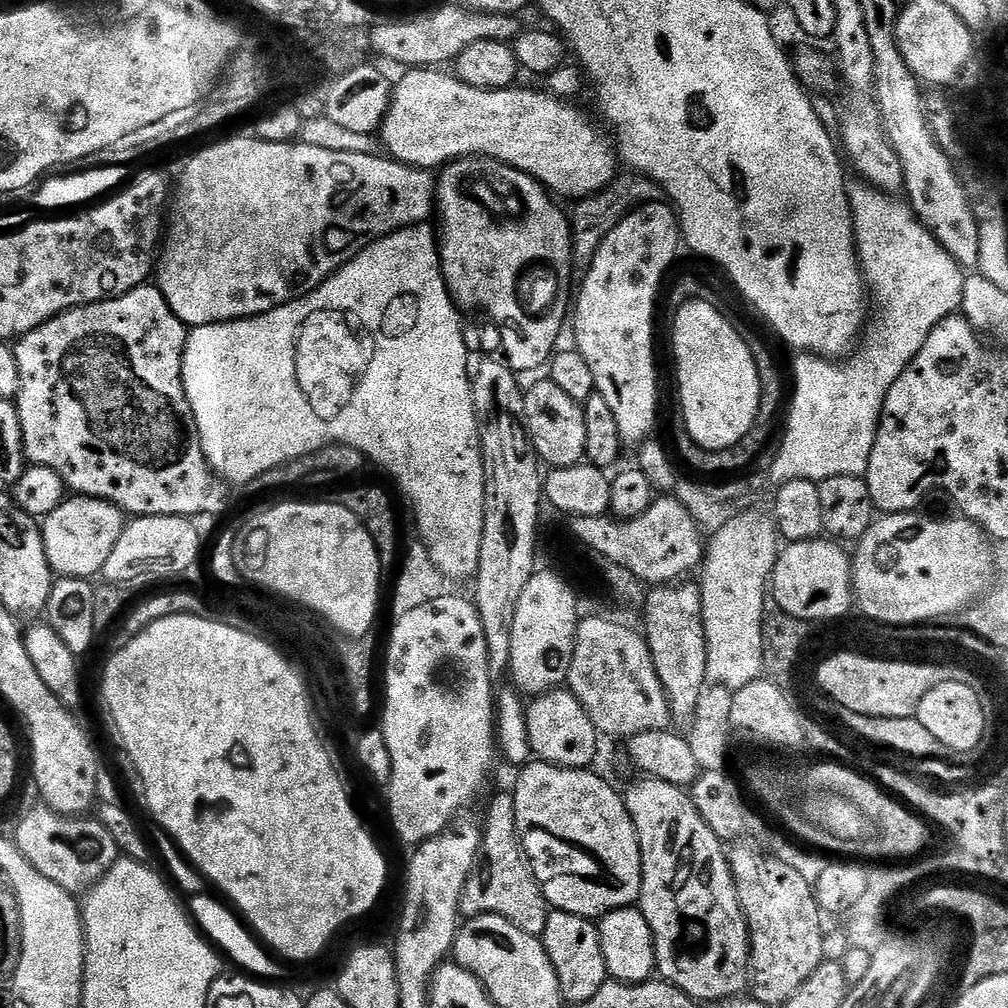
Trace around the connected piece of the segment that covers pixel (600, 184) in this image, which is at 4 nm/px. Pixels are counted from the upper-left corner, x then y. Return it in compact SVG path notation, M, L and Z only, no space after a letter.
M413 68L405 71L404 77L400 81L395 81L392 90L392 101L388 107L388 112L384 116L384 121L380 123L378 129L378 140L388 147L387 155L391 159L396 160L400 164L409 164L412 168L422 168L425 170L440 170L445 164L450 164L454 160L463 160L465 158L483 158L488 162L495 162L496 164L506 164L509 168L517 168L520 172L525 172L526 175L532 177L539 184L543 184L549 193L560 196L574 196L573 198L583 198L592 196L596 192L600 192L607 187L618 176L618 157L614 151L613 145L608 144L600 137L600 132L579 112L578 109L572 108L571 103L565 102L547 91L530 92L521 86L513 86L511 88L503 88L497 92L487 92L486 90L478 90L477 88L470 88L456 79L455 75L448 74L443 76L443 71L433 70L431 68Z

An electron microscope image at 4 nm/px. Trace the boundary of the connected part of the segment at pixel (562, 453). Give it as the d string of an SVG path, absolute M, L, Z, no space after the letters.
M544 378L526 388L520 416L532 450L545 465L548 463L549 469L569 468L585 459L586 418L583 407L554 386L551 378Z

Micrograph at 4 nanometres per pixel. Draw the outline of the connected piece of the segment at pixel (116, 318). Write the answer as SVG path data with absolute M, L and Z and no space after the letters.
M145 282L140 285L139 288L130 290L126 294L122 294L118 298L113 300L103 300L97 304L87 304L81 308L72 308L69 312L64 312L60 316L56 316L50 322L46 322L42 326L38 326L34 330L30 330L30 334L19 337L11 345L12 357L18 368L18 390L14 397L14 403L16 405L16 414L18 416L18 422L20 423L22 430L22 446L24 447L24 458L29 465L37 468L49 468L62 480L65 489L69 493L77 496L89 496L94 500L105 500L113 507L120 509L121 512L127 514L129 517L135 518L137 516L187 516L189 518L197 518L196 516L216 516L224 507L228 504L228 491L230 491L229 485L225 481L221 480L211 468L208 467L207 462L204 460L204 456L201 454L200 441L197 440L195 431L190 427L190 413L188 411L188 399L184 393L184 383L180 378L182 372L182 354L184 353L184 347L188 341L189 329L181 322L176 315L170 310L170 306L166 302L166 298L160 293L159 288L153 286L151 283Z

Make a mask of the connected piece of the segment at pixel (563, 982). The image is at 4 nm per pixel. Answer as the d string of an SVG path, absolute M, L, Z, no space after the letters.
M549 911L546 930L543 934L544 949L558 974L560 983L560 992L564 995L564 1004L576 1004L582 1006L586 1002L597 999L601 995L600 987L603 986L604 980L609 979L606 970L606 958L602 958L602 942L600 941L599 927L593 921L587 920L585 916L578 914L566 914L565 912Z

